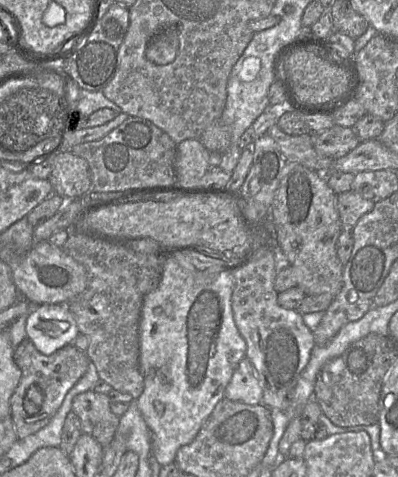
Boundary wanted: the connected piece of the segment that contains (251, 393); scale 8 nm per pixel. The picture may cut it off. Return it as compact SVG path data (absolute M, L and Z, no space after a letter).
M244 357L237 365L224 391L224 398L240 401L248 405L262 403L263 390L257 379L256 370L249 360Z

